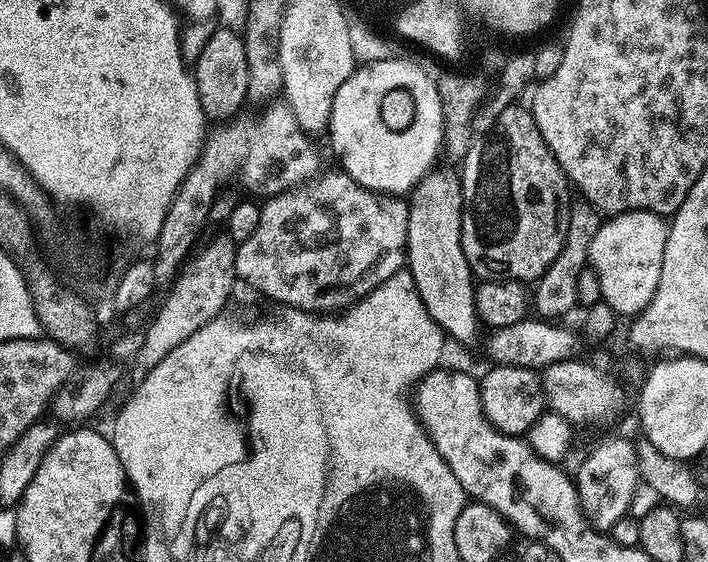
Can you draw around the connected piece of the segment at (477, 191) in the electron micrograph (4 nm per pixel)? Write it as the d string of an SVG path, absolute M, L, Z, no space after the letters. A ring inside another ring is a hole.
M504 107L487 136L471 149L470 154L462 161L462 183L464 185L462 250L473 273L481 281L539 280L541 274L550 266L550 262L558 258L566 242L574 192L562 166L558 166L550 146L546 146L527 107Z

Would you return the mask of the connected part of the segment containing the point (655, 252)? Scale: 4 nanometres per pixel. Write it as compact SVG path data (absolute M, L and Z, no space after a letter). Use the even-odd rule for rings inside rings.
M621 212L605 219L594 242L590 242L588 264L598 274L600 298L615 310L617 317L635 318L654 298L658 290L658 278L662 278L662 258L666 254L666 238L669 221L653 212Z

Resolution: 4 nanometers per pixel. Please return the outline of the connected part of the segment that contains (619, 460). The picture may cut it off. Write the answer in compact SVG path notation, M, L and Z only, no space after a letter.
M612 438L600 443L581 464L574 483L580 498L580 509L584 511L592 527L610 530L618 516L629 515L632 498L639 487L637 470L637 447L626 440Z

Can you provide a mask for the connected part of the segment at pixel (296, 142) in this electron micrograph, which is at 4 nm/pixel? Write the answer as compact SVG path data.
M273 103L265 107L260 115L257 120L233 119L207 133L204 149L200 151L190 174L186 174L182 186L178 186L170 202L170 210L166 210L162 230L158 230L154 241L156 256L152 265L157 285L171 285L179 275L190 253L197 247L196 239L204 224L209 223L208 211L216 193L232 182L236 175L240 175L241 182L248 188L254 187L260 180L261 197L267 198L306 184L321 171L320 156L312 145L313 137L300 129L287 103Z

